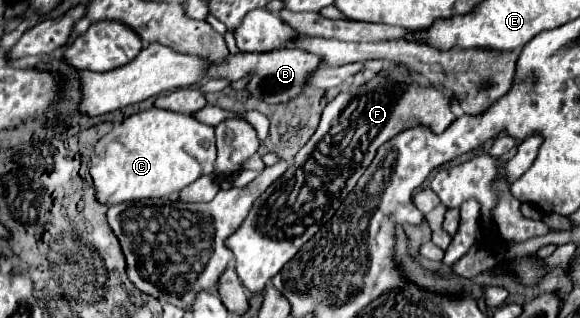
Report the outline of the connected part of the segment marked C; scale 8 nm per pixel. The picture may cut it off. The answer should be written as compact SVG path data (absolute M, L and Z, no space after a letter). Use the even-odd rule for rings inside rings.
M151 108L115 124L115 128L95 144L89 168L97 188L97 200L113 206L127 200L167 198L197 178L213 174L215 156L213 126L199 122L191 114Z

